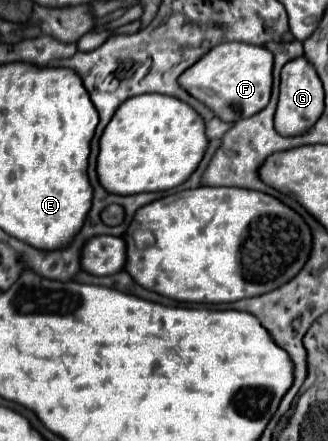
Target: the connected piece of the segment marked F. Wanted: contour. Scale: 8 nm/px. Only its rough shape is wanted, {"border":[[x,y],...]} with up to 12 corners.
{"border":[[219,44],[181,78],[223,122],[263,110],[273,54]]}

